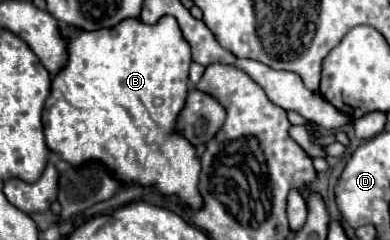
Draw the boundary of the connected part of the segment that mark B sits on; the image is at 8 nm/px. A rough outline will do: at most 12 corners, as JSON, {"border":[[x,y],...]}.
{"border":[[177,20],[63,28],[49,150],[199,206]]}

